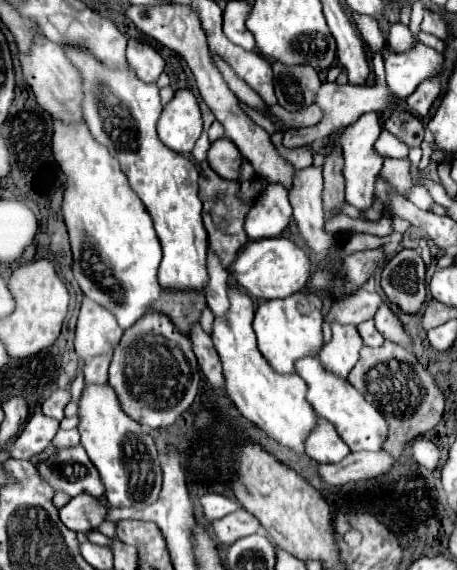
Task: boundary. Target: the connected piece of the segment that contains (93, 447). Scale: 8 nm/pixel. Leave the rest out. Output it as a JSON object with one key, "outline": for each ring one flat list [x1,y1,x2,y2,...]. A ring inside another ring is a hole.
{"outline":[[86,386,78,402,80,414,80,436,82,446,88,458,94,462,100,472,102,484,106,488,104,496,112,508,136,508,144,510,146,506,158,500,162,490,162,468,158,462,158,450,150,434,144,434,144,428,122,412,114,390,106,386]]}

